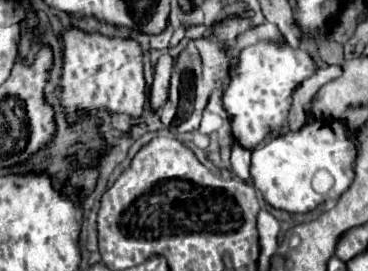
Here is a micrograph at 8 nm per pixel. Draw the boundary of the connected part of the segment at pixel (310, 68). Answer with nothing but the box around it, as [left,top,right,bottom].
[223,39,317,149]

